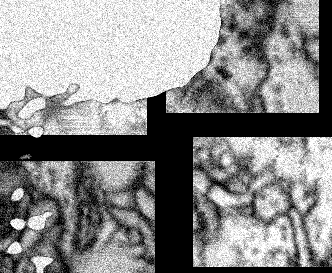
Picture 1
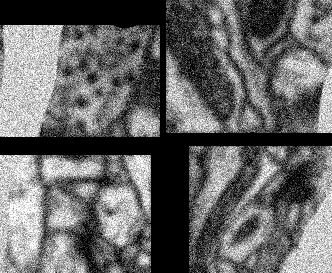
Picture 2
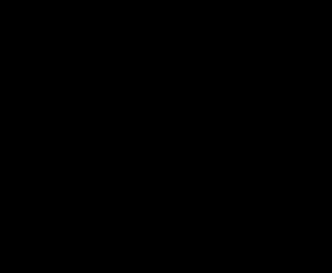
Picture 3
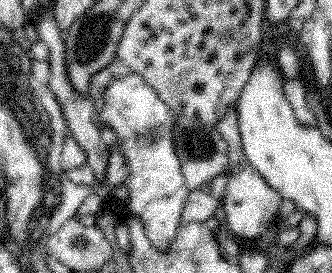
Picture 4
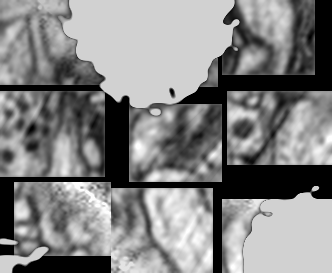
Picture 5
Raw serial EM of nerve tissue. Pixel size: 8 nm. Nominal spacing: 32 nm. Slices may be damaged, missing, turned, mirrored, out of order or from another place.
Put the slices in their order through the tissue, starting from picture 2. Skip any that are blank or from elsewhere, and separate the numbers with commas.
2, 4, 5, 1

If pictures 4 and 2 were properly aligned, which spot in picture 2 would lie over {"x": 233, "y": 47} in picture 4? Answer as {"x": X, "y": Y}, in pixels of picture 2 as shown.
{"x": 112, "y": 73}

